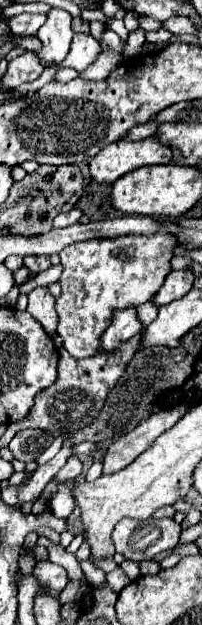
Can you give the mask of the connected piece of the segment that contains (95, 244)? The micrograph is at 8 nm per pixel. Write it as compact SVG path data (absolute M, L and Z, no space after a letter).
M156 233L156 235L124 235L114 239L88 239L72 243L60 251L60 263L64 265L64 271L60 277L62 295L56 299L56 311L60 317L58 335L64 339L64 349L72 357L76 359L92 357L100 349L100 337L104 329L108 329L114 309L142 305L158 293L166 275L172 271L170 257L174 245L176 241L172 235Z

